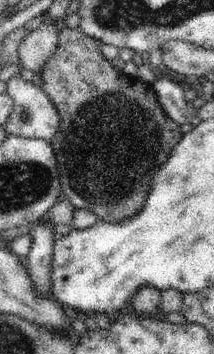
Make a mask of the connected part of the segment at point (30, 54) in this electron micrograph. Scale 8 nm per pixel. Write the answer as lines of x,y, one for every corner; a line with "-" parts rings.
54,23
44,24
32,30
18,46
18,53
22,68
35,73
42,71
43,65
55,54
60,27

